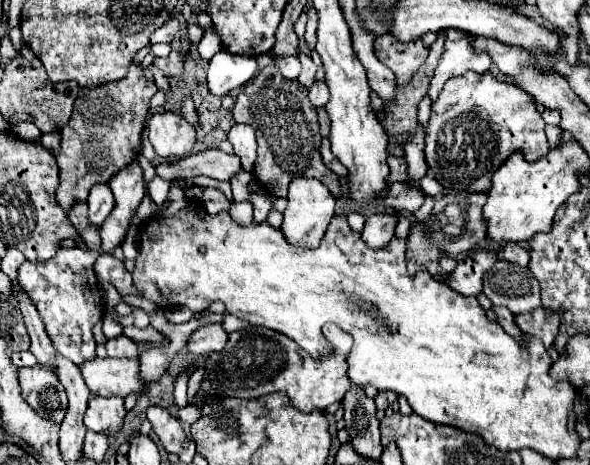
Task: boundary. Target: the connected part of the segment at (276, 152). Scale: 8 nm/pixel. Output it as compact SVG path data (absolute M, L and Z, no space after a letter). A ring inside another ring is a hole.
M265 67L245 87L241 87L235 107L231 109L235 123L249 123L257 135L257 161L255 177L263 191L285 197L287 185L293 177L305 175L319 179L335 197L341 197L339 177L327 169L321 161L321 133L317 123L317 111L307 97L307 89L299 81L287 81L277 67Z

